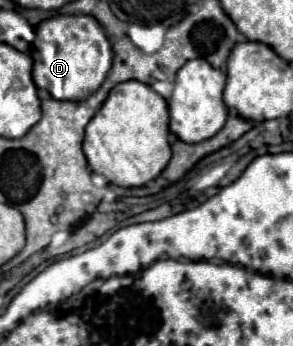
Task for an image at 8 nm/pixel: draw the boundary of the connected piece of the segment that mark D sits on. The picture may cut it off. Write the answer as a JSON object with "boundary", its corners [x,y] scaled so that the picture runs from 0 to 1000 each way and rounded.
{"boundary":[[[191,46],[150,58],[123,75],[123,107],[102,139],[113,234],[195,289],[300,283],[300,272],[341,254],[382,191],[375,145],[348,75],[314,46]]]}

